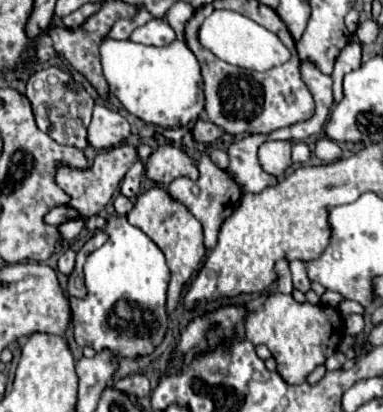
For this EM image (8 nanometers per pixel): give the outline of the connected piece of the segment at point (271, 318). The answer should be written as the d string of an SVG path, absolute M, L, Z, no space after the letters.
M271 293L261 311L253 311L245 319L245 335L255 345L263 343L269 347L273 359L277 361L279 375L291 383L305 383L307 375L337 349L341 335L341 315L333 307L297 303L291 295Z

